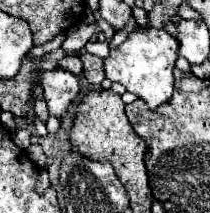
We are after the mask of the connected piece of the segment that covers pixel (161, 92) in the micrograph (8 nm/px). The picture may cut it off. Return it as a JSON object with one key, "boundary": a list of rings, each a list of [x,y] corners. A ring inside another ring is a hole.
{"boundary":[[[137,28],[129,38],[105,58],[105,76],[111,82],[123,84],[131,94],[141,98],[149,110],[157,110],[169,102],[173,94],[173,70],[179,56],[179,42],[161,28]]]}

